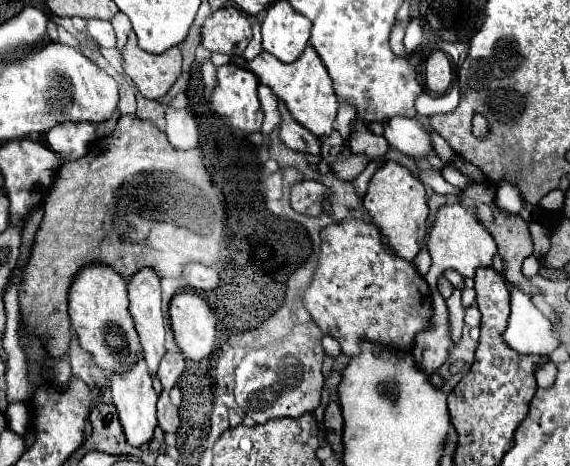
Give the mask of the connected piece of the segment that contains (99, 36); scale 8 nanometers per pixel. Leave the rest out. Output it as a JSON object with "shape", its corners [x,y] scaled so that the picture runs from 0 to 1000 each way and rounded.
{"shape":[[[158,41],[151,58],[154,58],[158,79],[161,79],[175,101],[200,101],[200,92],[204,92],[204,75],[200,75],[200,62],[196,62],[193,45]]]}

